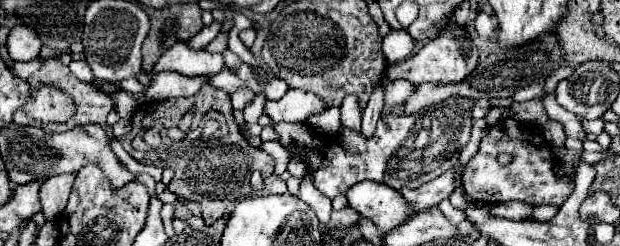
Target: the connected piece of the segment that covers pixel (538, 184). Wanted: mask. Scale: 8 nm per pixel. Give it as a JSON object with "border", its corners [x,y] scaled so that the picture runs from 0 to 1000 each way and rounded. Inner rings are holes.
{"border":[[[827,476],[792,508],[773,581],[773,614],[747,687],[747,768],[763,825],[808,825],[808,817],[844,817],[853,833],[908,833],[924,785],[924,728],[918,711],[902,720],[895,703],[898,638],[885,581],[876,565],[873,533],[860,500],[834,492]],[[821,622],[827,654],[821,671],[805,671],[802,630]]]}

